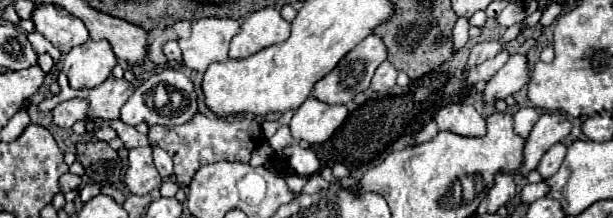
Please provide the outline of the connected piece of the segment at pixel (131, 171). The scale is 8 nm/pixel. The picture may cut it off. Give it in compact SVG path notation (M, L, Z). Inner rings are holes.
M151 146L133 148L129 150L129 166L125 174L125 186L131 194L145 196L151 190L159 188L163 178L159 176L153 158L151 158Z

